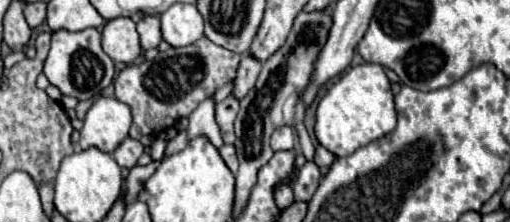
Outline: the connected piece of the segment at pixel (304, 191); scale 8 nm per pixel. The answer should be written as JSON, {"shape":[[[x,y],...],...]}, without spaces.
{"shape":[[[308,161],[300,173],[298,173],[298,181],[294,183],[294,201],[304,201],[308,203],[312,199],[312,195],[316,193],[318,185],[320,185],[320,169],[314,161]]]}

